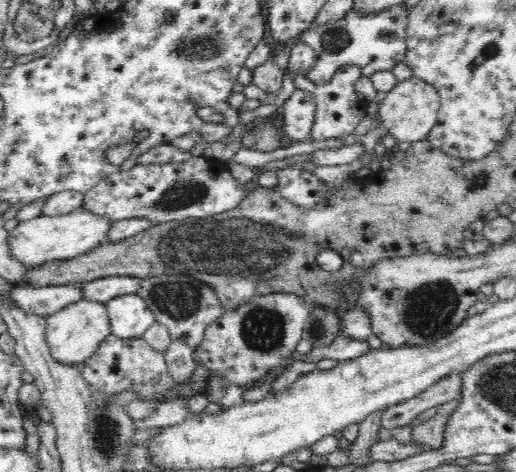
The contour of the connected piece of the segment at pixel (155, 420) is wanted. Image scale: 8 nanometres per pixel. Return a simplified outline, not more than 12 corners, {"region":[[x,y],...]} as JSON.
{"region":[[180,394],[163,401],[149,417],[133,421],[135,431],[183,422],[188,399]]}

